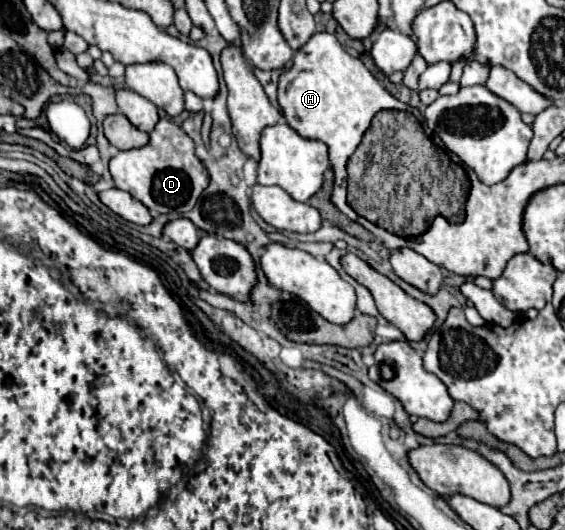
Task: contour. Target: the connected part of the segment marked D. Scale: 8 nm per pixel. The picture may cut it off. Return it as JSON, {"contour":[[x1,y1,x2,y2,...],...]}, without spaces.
{"contour":[[167,118,159,120,157,126,149,132,149,142,145,146,117,152,109,160,109,170,115,188,125,190,137,198,143,206,149,208,151,216,167,212,189,212,209,184,209,172,195,156,193,140]]}

